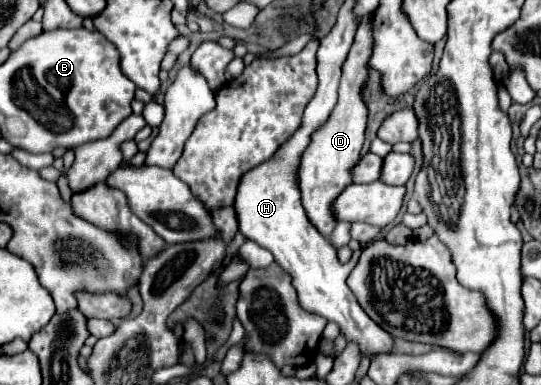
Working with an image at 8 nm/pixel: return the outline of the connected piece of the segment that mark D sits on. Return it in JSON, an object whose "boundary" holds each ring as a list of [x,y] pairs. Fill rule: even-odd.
{"boundary":[[[363,17],[355,43],[347,55],[347,61],[343,63],[343,75],[339,85],[339,101],[327,119],[327,125],[315,133],[315,141],[307,147],[307,153],[301,159],[299,167],[299,187],[301,187],[301,201],[305,207],[305,213],[313,227],[329,239],[333,233],[337,219],[333,213],[333,201],[341,195],[341,191],[353,183],[351,169],[361,159],[361,147],[365,139],[365,123],[367,123],[367,107],[361,97],[361,89],[367,81],[367,57],[371,55],[371,17]]]}

